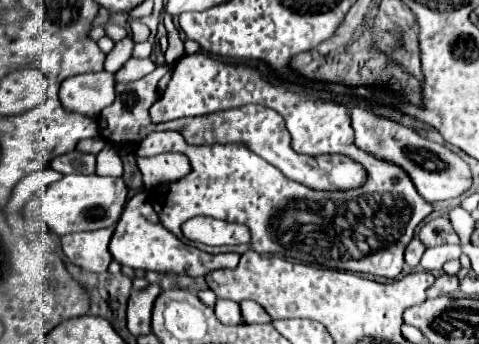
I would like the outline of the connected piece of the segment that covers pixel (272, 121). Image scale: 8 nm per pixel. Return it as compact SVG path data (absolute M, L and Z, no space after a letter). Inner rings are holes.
M242 106L234 110L226 110L220 114L208 114L198 116L198 122L168 122L168 130L180 130L188 144L202 146L202 144L244 144L254 154L262 156L266 162L282 170L282 174L290 180L296 180L308 188L316 190L352 190L364 184L366 172L364 168L350 160L348 156L338 154L326 154L326 156L300 156L290 148L290 134L284 126L284 120L280 114L266 106Z

